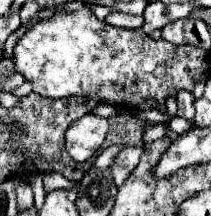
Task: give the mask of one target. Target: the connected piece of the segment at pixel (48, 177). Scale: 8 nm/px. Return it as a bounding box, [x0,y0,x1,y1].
[43,172,80,193]

